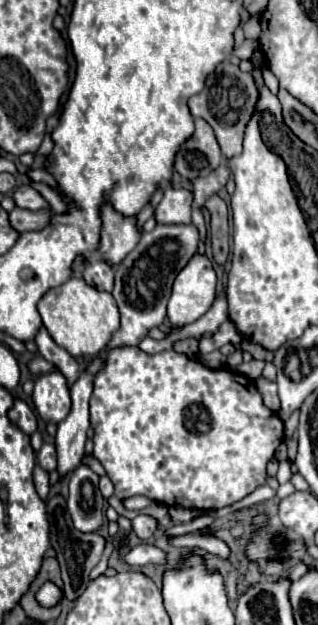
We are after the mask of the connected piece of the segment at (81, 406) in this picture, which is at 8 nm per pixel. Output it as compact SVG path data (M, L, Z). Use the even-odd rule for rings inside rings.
M95 358L87 372L79 376L75 386L71 386L71 412L63 422L57 426L55 448L57 448L57 472L63 478L71 470L75 470L83 460L83 448L87 442L89 430L89 396L91 396L91 382L93 376L103 368L103 358Z

